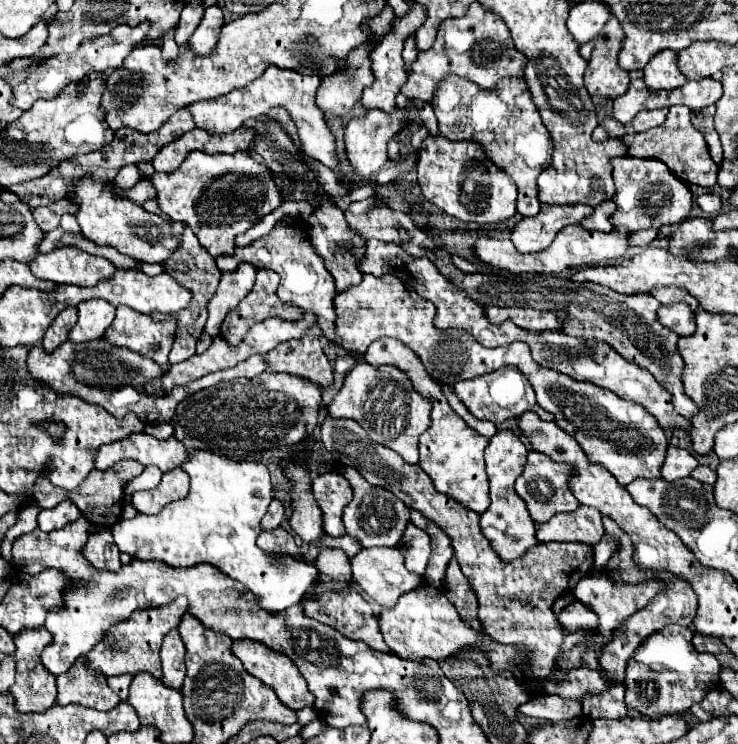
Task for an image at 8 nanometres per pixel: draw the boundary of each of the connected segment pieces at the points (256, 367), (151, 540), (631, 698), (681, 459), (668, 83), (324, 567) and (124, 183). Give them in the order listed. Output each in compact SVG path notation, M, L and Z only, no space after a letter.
M253 355L253 357L245 359L239 365L243 365L243 373L239 373L239 377L257 377L259 373L267 371L267 365L265 365L265 361L263 361L261 355Z
M191 453L189 461L181 465L181 469L191 477L191 489L187 497L169 503L157 515L141 515L137 513L133 519L119 519L111 527L115 545L121 553L131 555L133 559L157 559L167 563L169 567L191 567L197 563L209 563L229 579L245 585L253 595L257 595L259 605L271 613L281 613L287 607L301 601L309 583L315 581L317 569L303 559L289 557L289 553L275 553L275 557L267 557L263 549L257 547L255 539L259 535L259 523L273 499L273 485L269 481L269 471L263 463L251 461L229 461L217 453Z
M669 625L649 637L637 647L627 661L625 673L625 703L643 717L659 719L665 715L679 715L699 703L709 691L719 687L719 661L713 653L699 653L693 647L693 631Z
M673 445L667 449L667 459L661 469L661 477L665 481L675 481L690 476L691 472L699 465L695 455L686 449Z
M659 51L651 57L651 61L643 69L643 81L649 89L661 91L661 89L675 89L681 87L687 79L677 69L677 53L675 51Z
M321 549L315 567L319 569L319 579L331 589L343 589L349 577L349 561L341 549Z
M127 165L127 167L121 167L121 169L119 169L119 173L117 173L117 177L115 177L113 181L115 181L119 187L127 189L127 187L133 187L139 179L141 179L141 175L139 175L137 167L135 167L135 165Z

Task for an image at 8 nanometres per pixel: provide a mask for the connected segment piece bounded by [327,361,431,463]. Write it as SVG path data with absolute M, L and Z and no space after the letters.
M357 363L343 381L343 387L329 403L327 411L333 417L347 417L359 421L369 437L393 451L397 451L407 463L417 463L417 441L431 425L431 401L415 391L405 371L395 365L369 365Z

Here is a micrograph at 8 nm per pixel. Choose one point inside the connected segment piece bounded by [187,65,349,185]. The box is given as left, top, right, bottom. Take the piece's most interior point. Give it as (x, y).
(286, 88)

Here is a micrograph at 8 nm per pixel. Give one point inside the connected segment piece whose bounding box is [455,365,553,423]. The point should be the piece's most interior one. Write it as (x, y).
(504, 394)

